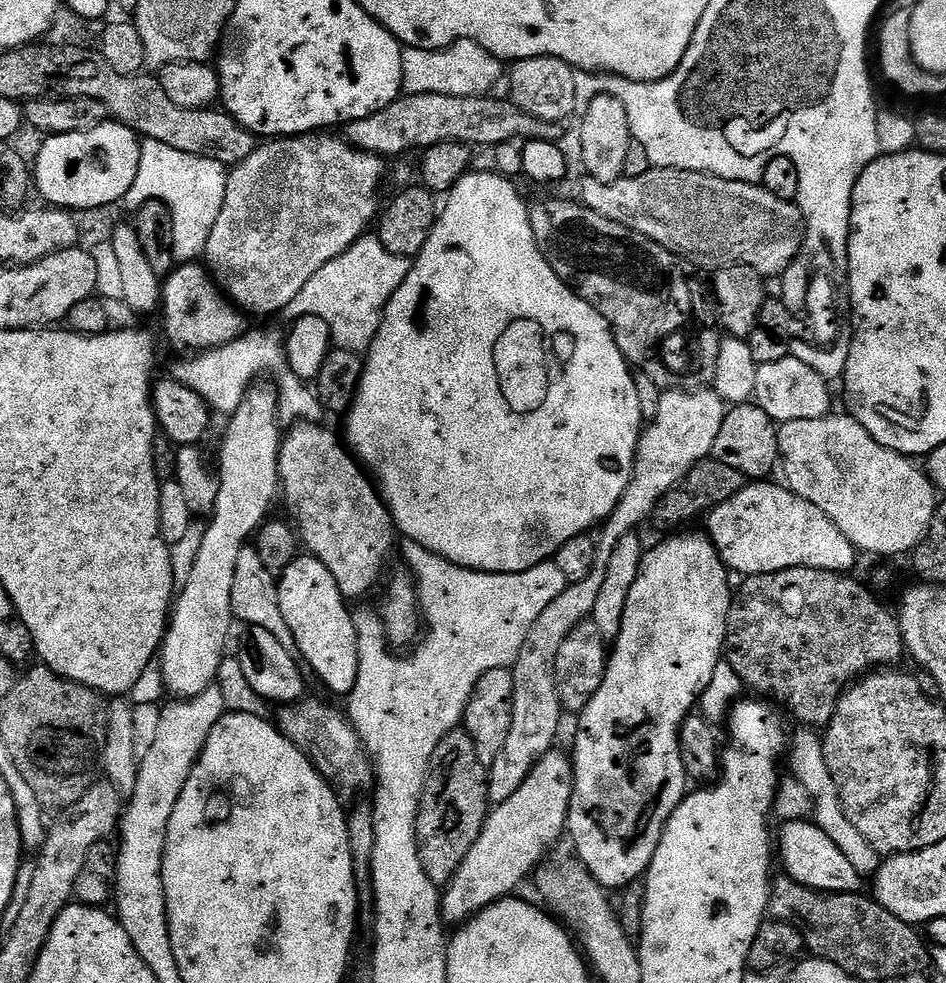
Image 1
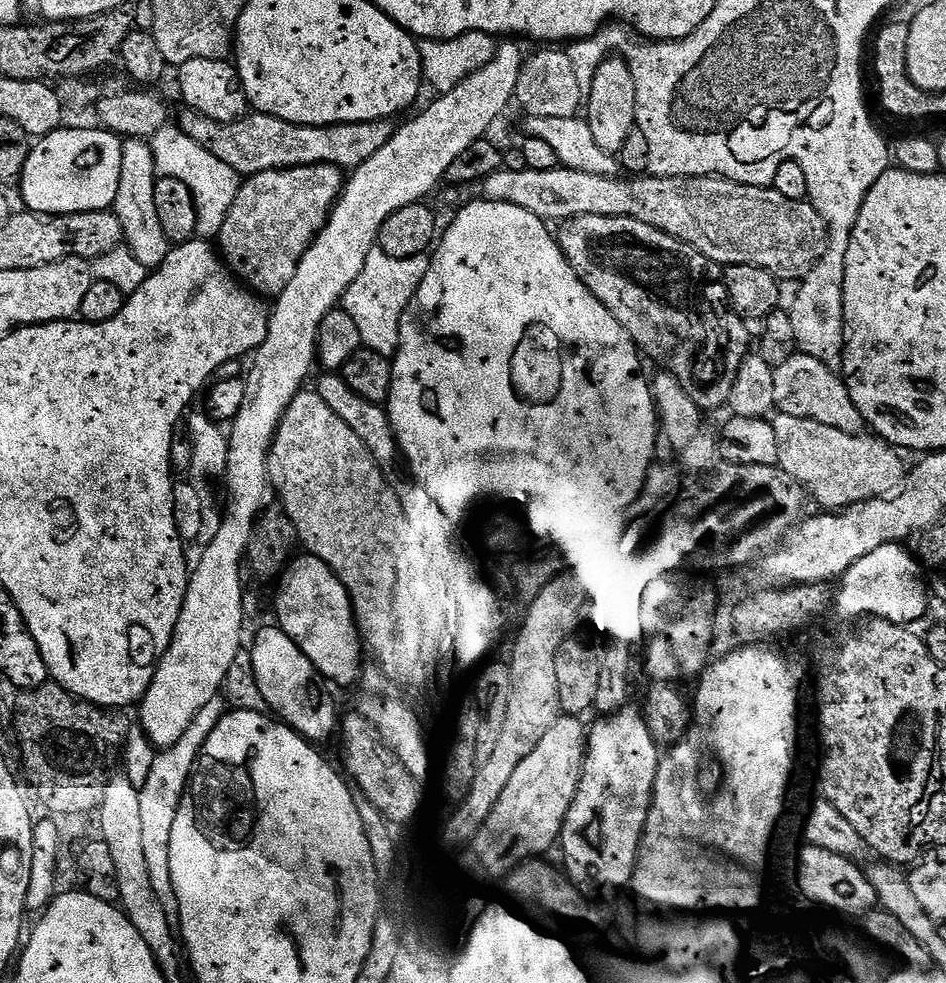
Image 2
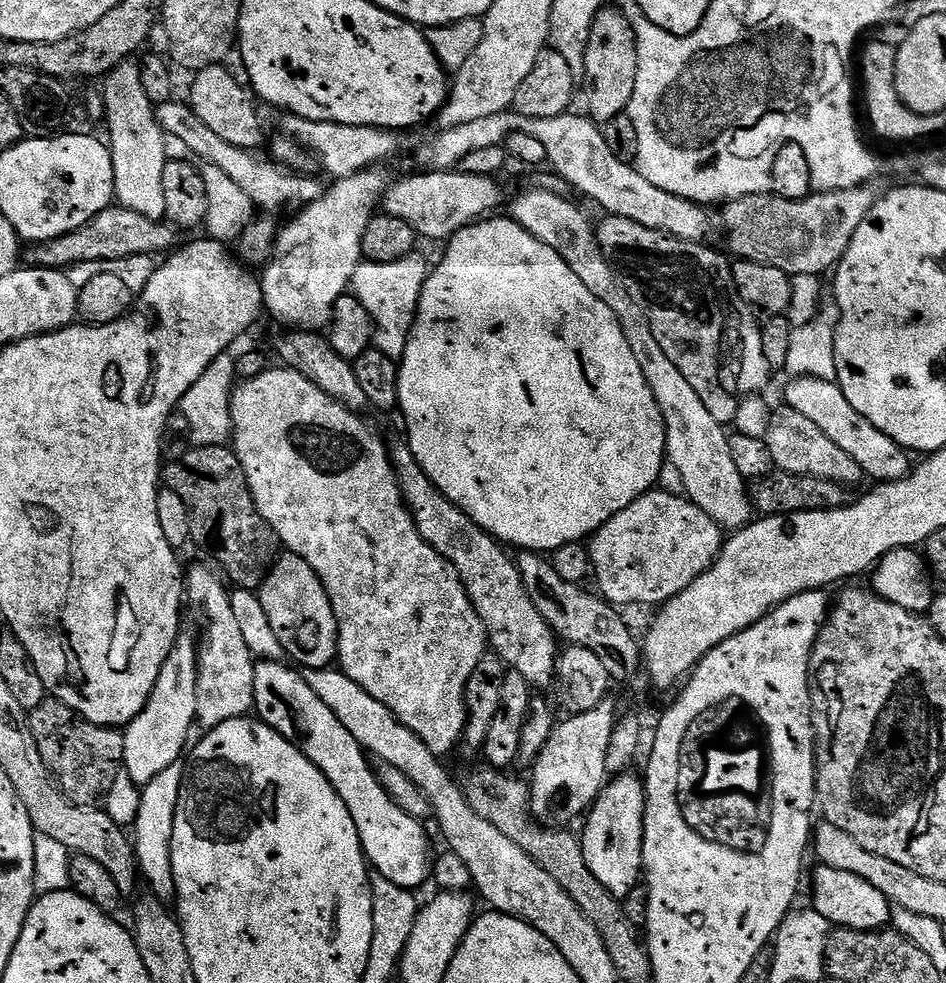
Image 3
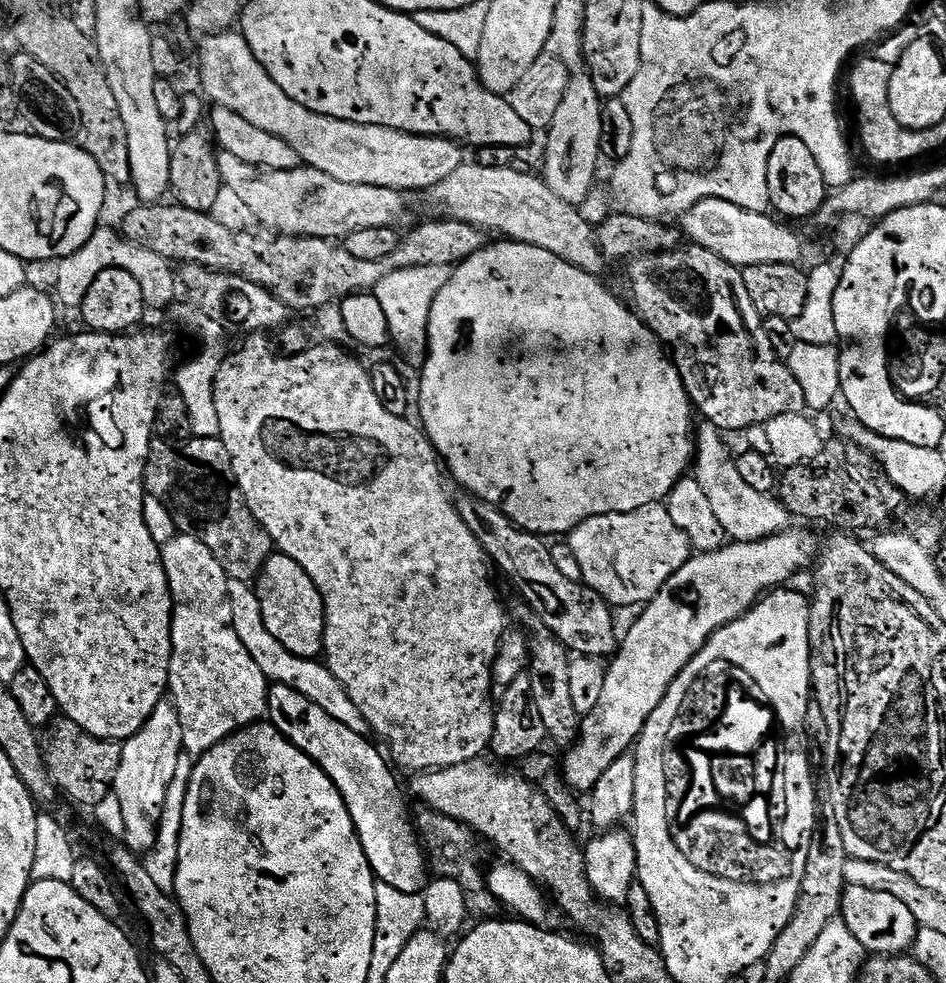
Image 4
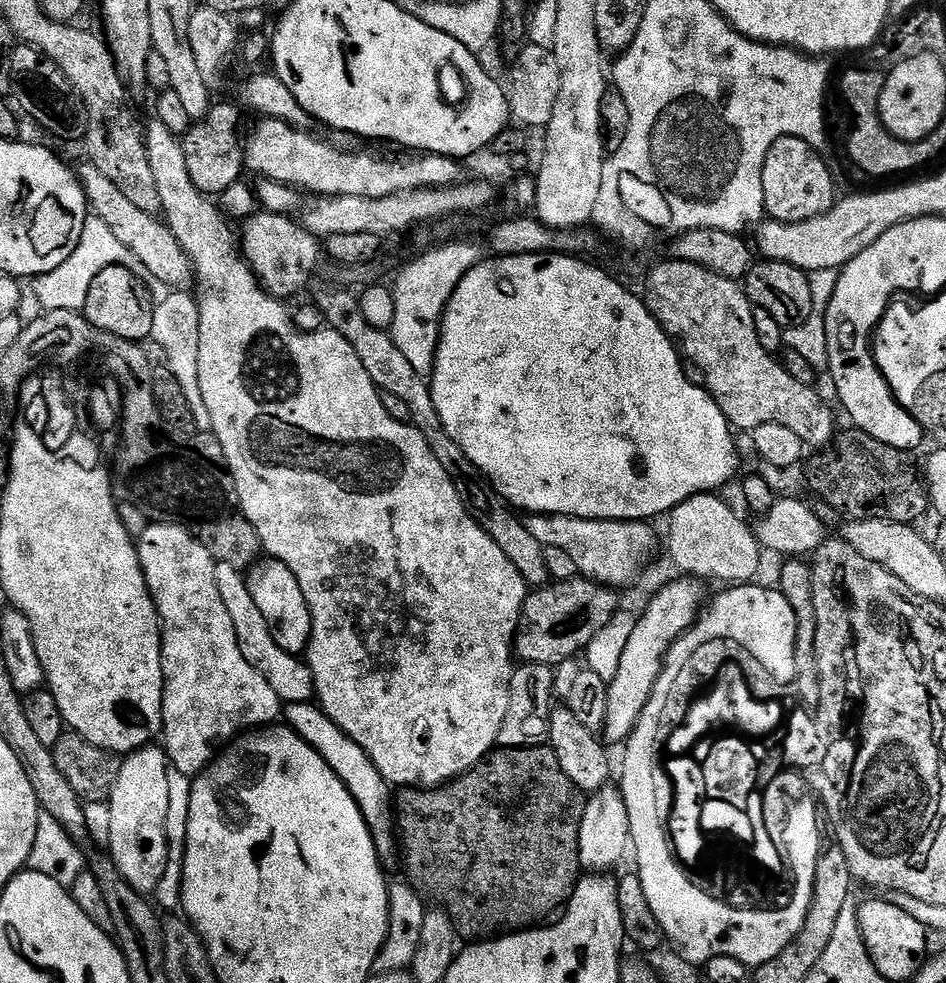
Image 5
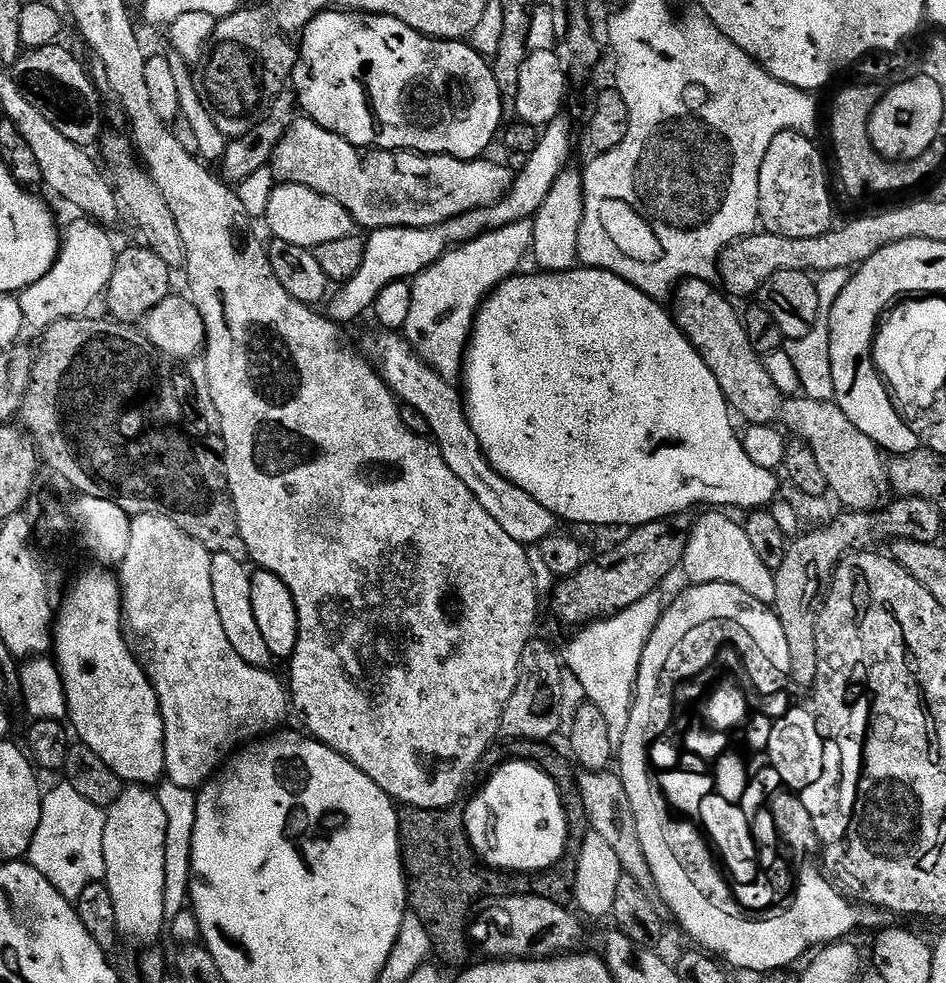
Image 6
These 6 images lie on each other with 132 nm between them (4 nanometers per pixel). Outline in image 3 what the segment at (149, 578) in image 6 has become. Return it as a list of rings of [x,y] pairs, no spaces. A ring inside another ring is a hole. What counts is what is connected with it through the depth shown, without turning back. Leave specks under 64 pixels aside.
[[[196,564],[186,572],[186,596],[189,601],[196,600],[200,612],[204,615],[204,640],[199,641],[198,655],[198,682],[196,683],[196,719],[201,729],[217,728],[222,722],[230,722],[239,716],[247,717],[253,711],[256,699],[254,698],[254,674],[257,661],[252,651],[246,646],[246,638],[242,638],[242,630],[234,619],[232,592],[224,589],[225,581],[219,575],[215,576],[204,564]]]

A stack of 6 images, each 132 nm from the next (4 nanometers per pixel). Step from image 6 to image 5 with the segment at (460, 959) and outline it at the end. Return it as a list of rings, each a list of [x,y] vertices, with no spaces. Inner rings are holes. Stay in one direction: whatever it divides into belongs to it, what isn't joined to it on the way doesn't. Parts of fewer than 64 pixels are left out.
[[[550,746],[539,748],[501,748],[488,753],[484,759],[479,760],[469,772],[456,777],[455,780],[439,788],[400,788],[394,796],[394,815],[396,818],[396,831],[398,833],[398,852],[402,857],[402,868],[408,883],[414,891],[420,895],[420,899],[437,909],[444,911],[452,920],[452,925],[456,928],[456,935],[464,942],[484,942],[497,934],[520,934],[525,930],[535,929],[537,926],[547,925],[555,921],[567,909],[572,901],[572,895],[582,884],[582,869],[580,866],[580,831],[582,830],[582,814],[586,803],[586,793],[570,778],[566,778],[566,773],[558,763],[558,758]],[[515,800],[524,803],[524,812],[528,815],[528,825],[524,829],[516,828],[514,821],[508,817],[508,807]],[[488,848],[497,848],[500,852],[505,852],[505,856],[488,856]]]

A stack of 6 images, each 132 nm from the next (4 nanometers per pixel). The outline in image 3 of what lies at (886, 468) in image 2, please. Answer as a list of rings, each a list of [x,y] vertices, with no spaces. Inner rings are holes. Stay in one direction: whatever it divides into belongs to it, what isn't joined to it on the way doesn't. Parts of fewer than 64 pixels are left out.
[[[777,407],[772,414],[772,425],[766,437],[770,446],[770,454],[774,458],[776,468],[781,472],[789,472],[795,476],[817,476],[823,480],[833,480],[835,484],[851,486],[862,480],[858,462],[846,454],[846,450],[834,446],[830,438],[810,418],[802,418],[792,408]]]

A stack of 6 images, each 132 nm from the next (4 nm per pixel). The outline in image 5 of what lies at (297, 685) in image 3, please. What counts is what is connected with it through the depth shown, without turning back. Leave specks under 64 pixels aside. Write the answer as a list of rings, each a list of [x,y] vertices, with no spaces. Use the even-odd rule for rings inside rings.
[[[315,703],[287,705],[286,724],[326,761],[330,770],[338,774],[338,778],[342,778],[342,782],[358,802],[358,810],[362,810],[362,818],[372,832],[376,853],[380,856],[383,867],[388,870],[391,870],[395,864],[397,867],[398,833],[395,829],[394,792],[388,781],[382,778],[382,774],[378,774],[378,770],[370,762],[367,754],[345,732],[341,731],[338,725],[330,722],[327,714],[321,712]]]

